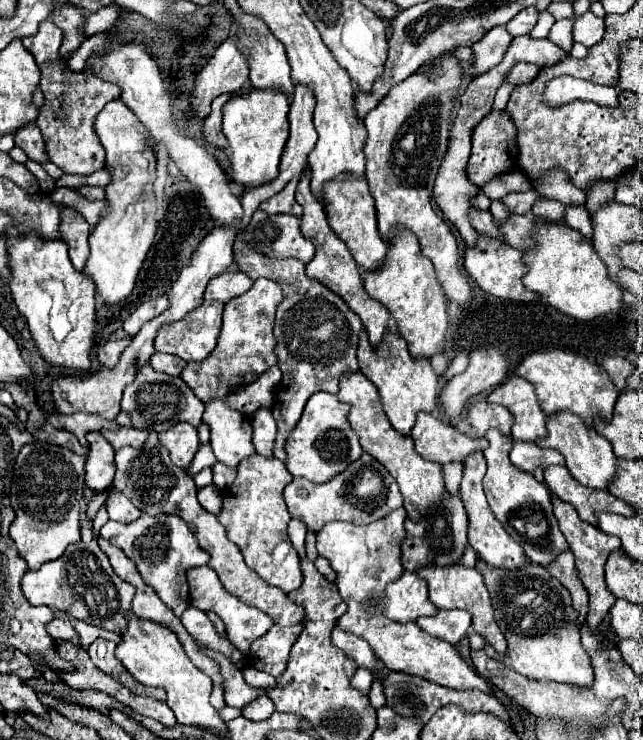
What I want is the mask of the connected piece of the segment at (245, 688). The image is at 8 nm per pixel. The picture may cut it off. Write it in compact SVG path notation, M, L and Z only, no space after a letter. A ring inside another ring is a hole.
M198 643L200 649L204 649L204 653L214 659L218 665L220 665L220 673L224 677L222 681L222 687L224 687L224 701L226 705L230 707L236 707L236 709L242 709L246 707L248 703L252 703L254 699L258 699L260 695L264 695L266 691L264 689L256 689L256 687L250 687L244 677L242 677L242 669L236 667L228 657L224 657L220 651L214 651L214 649L208 649L204 647L202 643Z

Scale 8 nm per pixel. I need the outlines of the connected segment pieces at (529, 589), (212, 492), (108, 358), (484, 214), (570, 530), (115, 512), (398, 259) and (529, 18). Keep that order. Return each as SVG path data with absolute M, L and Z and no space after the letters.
M478 559L476 569L484 577L484 585L490 593L490 601L492 601L492 607L494 607L496 623L500 625L500 629L506 637L506 643L508 643L508 649L506 649L504 655L494 651L490 645L484 645L484 651L488 653L488 657L500 659L510 669L514 669L520 675L530 677L530 679L572 683L572 685L578 685L578 687L592 685L594 673L592 673L590 657L580 643L580 627L576 625L576 611L572 609L572 599L570 599L570 593L566 591L566 587L558 579L554 579L548 573L546 567L536 565L536 563L524 565L520 569L494 569L494 567L486 565L482 559Z
M210 483L202 489L198 489L198 501L206 511L218 515L222 509L222 491L214 483Z
M120 339L120 341L108 341L98 349L98 361L100 367L104 369L112 369L118 363L118 357L122 353L122 349L126 349L126 345L130 343L130 339Z
M470 209L470 211L468 211L468 217L470 217L470 225L472 225L478 233L486 233L486 235L492 235L492 237L502 239L502 233L498 231L498 225L492 221L490 211Z
M552 497L552 505L554 505L554 515L556 515L558 523L560 523L560 531L564 533L564 537L566 537L566 541L568 541L568 545L570 545L574 557L576 557L578 577L584 583L584 587L588 589L588 595L590 595L590 601L588 601L588 625L592 629L596 629L602 623L602 619L608 617L608 613L610 613L610 609L612 609L612 605L616 601L616 597L606 587L606 581L604 581L604 565L606 565L608 555L612 551L620 549L620 539L618 537L612 537L612 535L608 535L604 531L600 531L598 527L594 527L594 525L590 525L586 521L582 521L578 517L578 513L568 503Z
M114 491L108 499L106 499L106 511L110 515L112 521L120 521L120 523L132 523L140 517L140 509L136 509L120 491Z
M396 227L392 239L388 241L388 253L382 261L380 269L364 273L364 289L366 293L388 307L392 317L396 319L398 333L408 343L408 351L412 357L432 357L440 351L440 343L446 337L448 315L446 315L446 297L436 281L436 271L432 261L428 261L420 253L420 243L416 235L404 227Z
M528 7L528 9L520 11L512 21L508 21L506 23L506 29L514 37L516 35L528 35L534 29L536 21L538 21L538 11L534 7Z

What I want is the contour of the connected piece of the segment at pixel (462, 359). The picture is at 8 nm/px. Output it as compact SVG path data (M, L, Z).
M460 353L460 355L456 355L454 357L454 361L450 363L450 367L448 367L448 371L444 373L444 381L450 381L454 375L460 375L464 369L466 369L466 363L468 363L468 355L466 353Z

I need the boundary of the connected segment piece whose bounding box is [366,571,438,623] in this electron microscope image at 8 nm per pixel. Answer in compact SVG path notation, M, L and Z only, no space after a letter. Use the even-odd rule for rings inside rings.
M404 571L396 581L386 585L382 604L377 602L366 604L366 610L370 613L382 611L390 619L406 623L406 621L416 621L420 615L434 615L438 607L430 603L428 599L428 585L422 577L416 573Z

